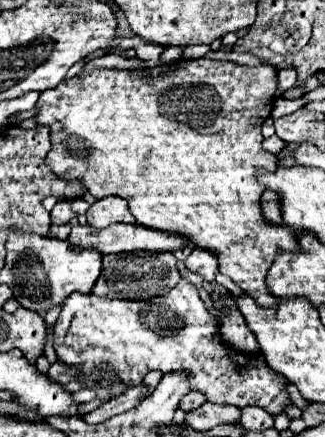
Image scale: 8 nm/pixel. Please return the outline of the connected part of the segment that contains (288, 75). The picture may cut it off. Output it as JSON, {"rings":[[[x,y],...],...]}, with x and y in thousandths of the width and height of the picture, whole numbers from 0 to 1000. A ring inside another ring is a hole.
{"rings":[[[865,158],[858,162],[858,208],[852,208],[852,222],[865,213],[877,213],[883,204],[895,204],[914,185],[914,158]]]}

